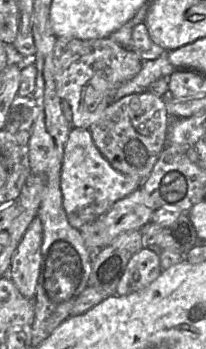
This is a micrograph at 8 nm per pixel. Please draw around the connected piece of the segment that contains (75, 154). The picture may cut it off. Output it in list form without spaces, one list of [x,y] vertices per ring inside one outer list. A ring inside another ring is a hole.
[[[72,128],[62,160],[62,205],[71,226],[80,229],[107,212],[113,204],[142,186],[143,179],[114,169],[93,142],[89,129]]]

